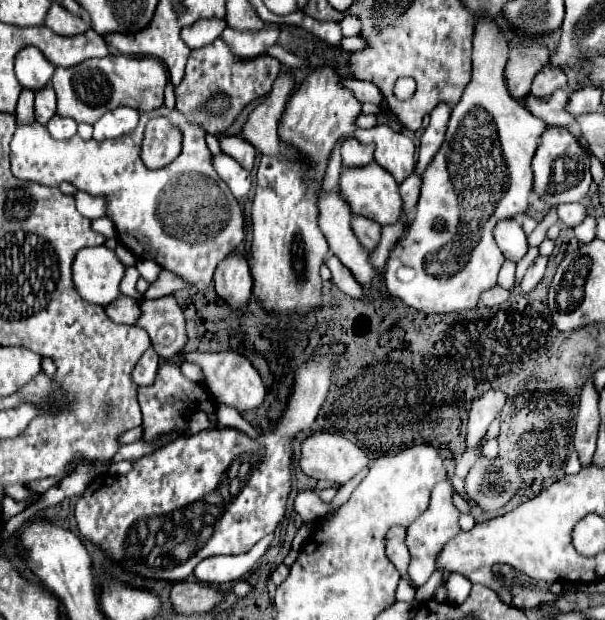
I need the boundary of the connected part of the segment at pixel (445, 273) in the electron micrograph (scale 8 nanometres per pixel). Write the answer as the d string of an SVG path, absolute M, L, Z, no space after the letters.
M479 16L473 38L473 78L461 100L453 106L445 142L423 174L417 214L405 236L391 248L385 264L389 294L419 312L447 314L475 308L479 294L497 284L497 274L505 260L491 236L493 224L501 218L511 218L529 206L533 186L531 158L545 130L545 122L509 96L503 82L507 58L509 48L503 30L489 16Z

